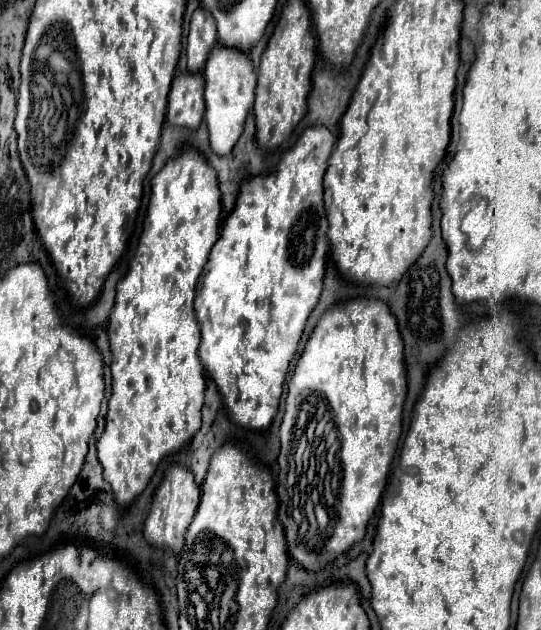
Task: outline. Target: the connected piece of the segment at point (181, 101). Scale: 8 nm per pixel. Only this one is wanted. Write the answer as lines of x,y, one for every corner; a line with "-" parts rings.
178,72
168,96
168,122
196,130
204,116
204,78
202,74

